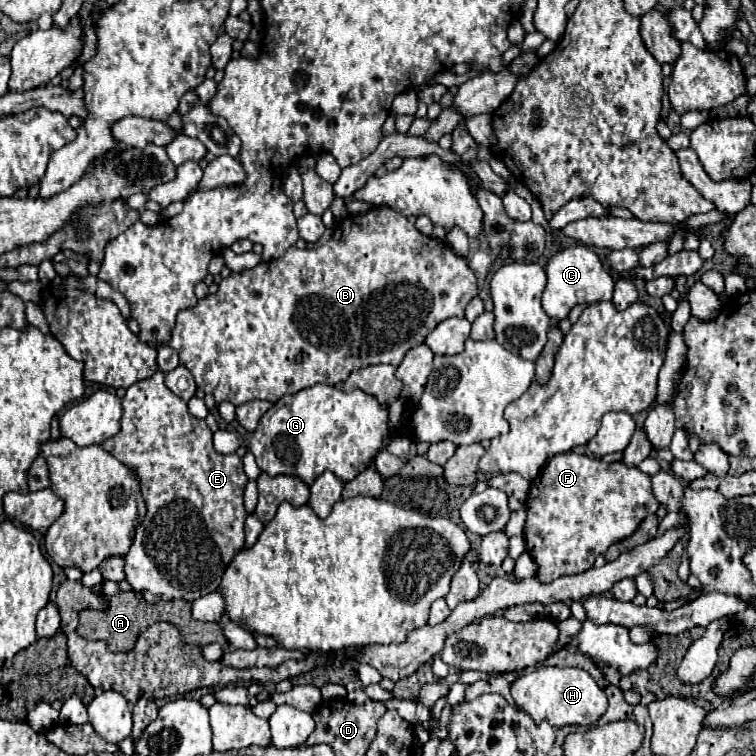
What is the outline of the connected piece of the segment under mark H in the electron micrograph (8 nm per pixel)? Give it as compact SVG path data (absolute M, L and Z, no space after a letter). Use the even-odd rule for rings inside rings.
M537 667L535 671L513 681L511 695L515 705L527 711L535 723L555 717L557 713L557 729L565 725L589 727L607 711L605 691L585 669L579 667Z

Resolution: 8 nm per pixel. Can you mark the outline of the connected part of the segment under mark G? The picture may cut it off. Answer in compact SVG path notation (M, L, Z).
M313 385L295 395L281 397L259 421L257 431L251 437L251 453L257 459L261 471L275 475L293 475L303 483L311 485L325 469L333 471L341 481L351 481L355 475L365 471L377 453L393 439L389 429L389 407L381 405L375 395L361 389L345 393L331 385Z

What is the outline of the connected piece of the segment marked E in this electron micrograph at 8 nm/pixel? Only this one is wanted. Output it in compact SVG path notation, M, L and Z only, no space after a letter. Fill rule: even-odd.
M157 371L149 379L133 383L123 397L121 431L101 445L129 471L135 473L141 485L141 495L147 507L145 519L137 525L133 545L125 559L125 581L147 603L185 599L195 601L207 593L217 591L223 569L231 557L243 549L245 535L245 505L243 491L249 477L243 471L243 461L237 453L219 455L213 449L213 433L205 419L197 419L187 411L187 403L171 393L165 385L165 373Z

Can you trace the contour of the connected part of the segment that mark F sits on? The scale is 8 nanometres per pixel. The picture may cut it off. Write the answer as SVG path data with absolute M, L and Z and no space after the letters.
M569 451L569 453L561 453L561 455L555 455L555 457L543 467L543 471L539 473L539 477L531 481L531 489L529 489L529 497L527 497L525 541L527 541L527 553L533 557L533 561L535 561L537 567L539 567L539 573L537 573L539 581L547 583L547 581L555 581L555 579L561 577L561 575L575 575L575 573L583 573L583 571L591 569L591 567L593 567L593 561L595 561L597 555L603 555L613 543L623 541L625 537L629 537L629 535L639 527L639 523L641 523L647 515L653 515L657 509L659 509L659 503L655 501L653 491L651 491L651 477L645 475L643 471L639 471L637 467L625 467L621 461L617 461L617 463L603 463L603 461L597 459L597 457L577 455L577 453L573 453L573 451Z

